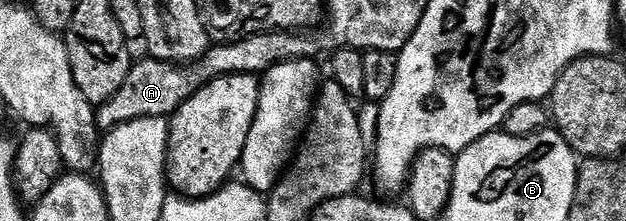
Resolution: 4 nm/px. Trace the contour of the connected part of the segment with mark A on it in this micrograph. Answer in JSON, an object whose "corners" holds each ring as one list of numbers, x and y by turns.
{"corners":[[271,32,268,34,248,36,239,42,220,42,211,45,210,49,197,62,191,62,189,64,171,64,162,62,158,58,143,57,143,62,135,61,131,65,128,76,124,76,124,84,120,84,120,92,116,92,116,96,112,96,108,101,101,103,97,107,96,123,99,131,109,132,120,124,131,122,132,120,140,120,141,118,169,119,171,114,178,111,180,104,184,104,199,88,220,76,228,76,229,74,252,74,261,76,276,64,291,62,294,58,317,59,319,57,317,54,322,50,322,42,318,38,313,38,312,35,313,33,310,32]]}

